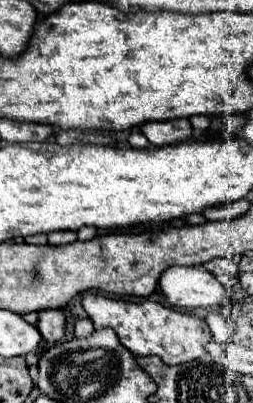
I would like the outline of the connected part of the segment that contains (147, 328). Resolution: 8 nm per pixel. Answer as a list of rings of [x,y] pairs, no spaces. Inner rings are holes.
[[[85,294],[81,304],[95,328],[113,328],[119,342],[135,356],[159,356],[165,364],[189,362],[201,358],[205,354],[205,344],[211,340],[211,330],[205,320],[195,314],[167,308],[153,300],[127,302],[101,294]]]

